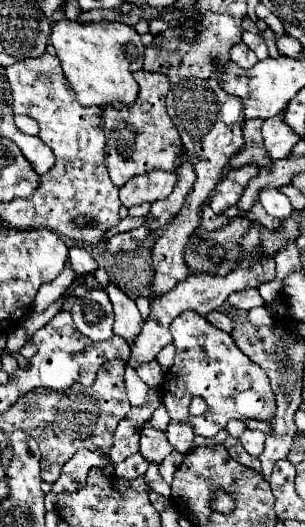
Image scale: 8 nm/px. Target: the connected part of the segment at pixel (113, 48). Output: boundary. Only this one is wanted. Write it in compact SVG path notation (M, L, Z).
M62 19L54 23L50 43L62 61L64 75L82 105L132 105L138 97L138 83L132 73L142 69L144 45L136 29L120 21L100 21L100 23L80 23Z

